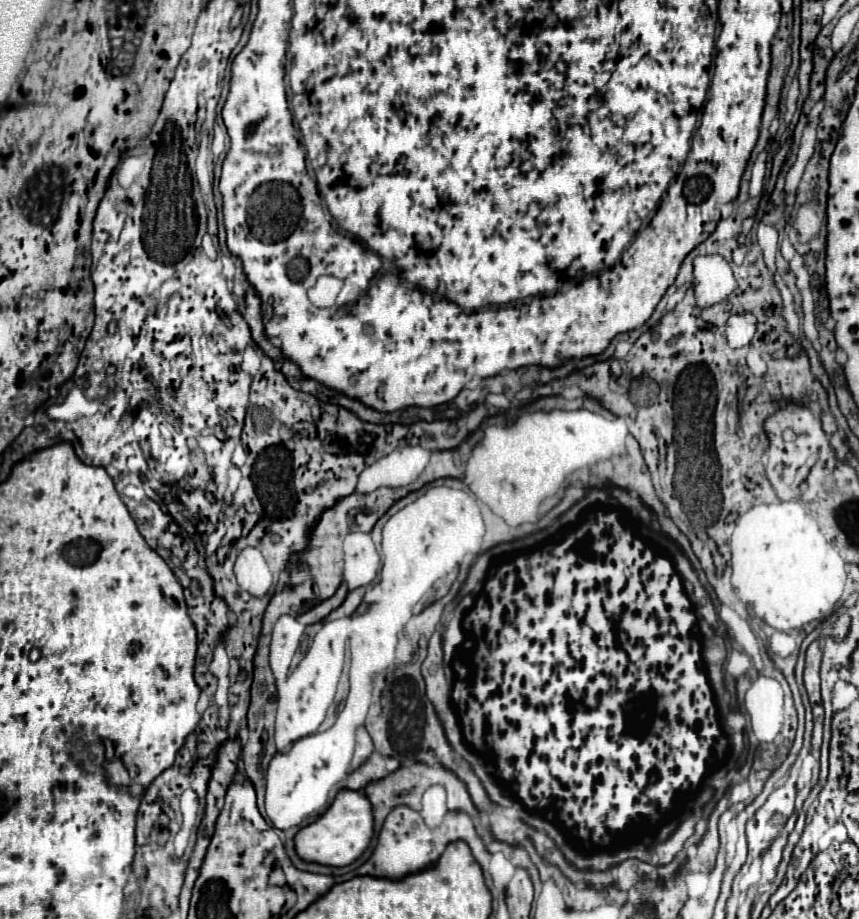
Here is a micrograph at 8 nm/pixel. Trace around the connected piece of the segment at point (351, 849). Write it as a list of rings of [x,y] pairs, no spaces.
[[[344,789],[336,795],[330,809],[316,823],[298,831],[298,835],[294,837],[296,853],[300,859],[304,859],[308,863],[346,867],[352,861],[356,861],[370,845],[372,825],[374,825],[374,821],[372,821],[372,807],[370,807],[368,797],[360,791]]]

